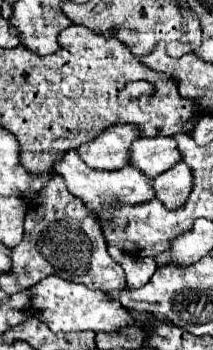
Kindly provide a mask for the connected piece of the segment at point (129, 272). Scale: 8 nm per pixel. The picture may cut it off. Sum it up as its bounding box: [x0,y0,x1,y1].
[109,245,157,289]

